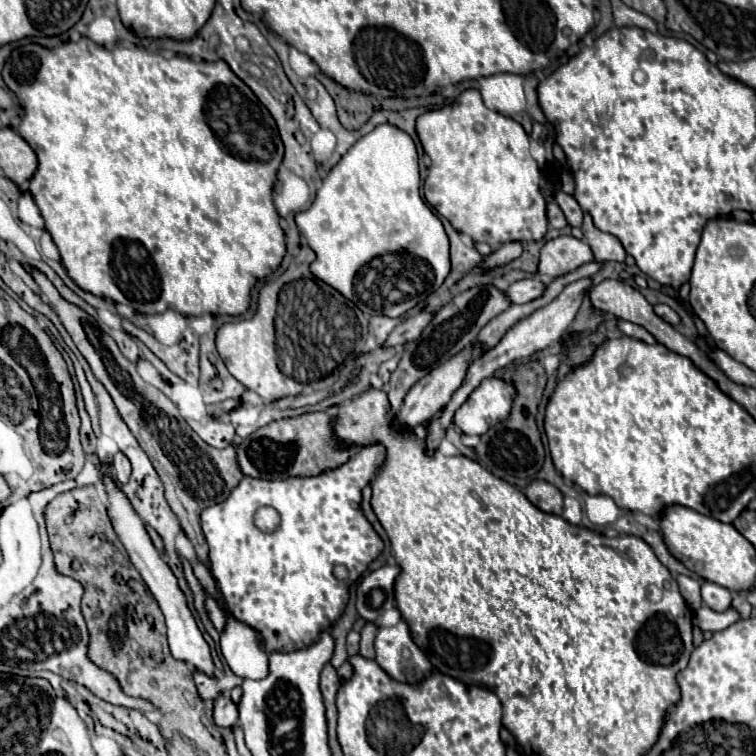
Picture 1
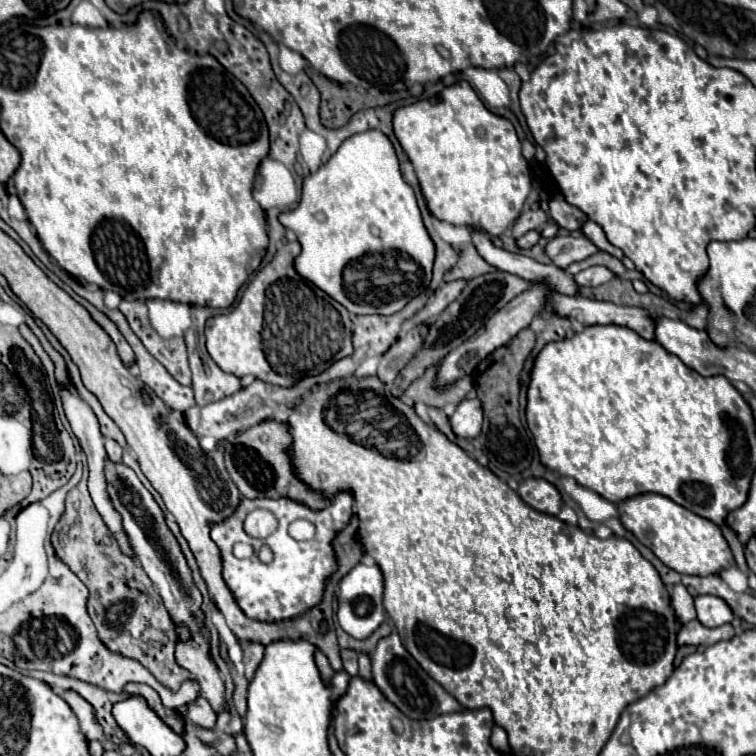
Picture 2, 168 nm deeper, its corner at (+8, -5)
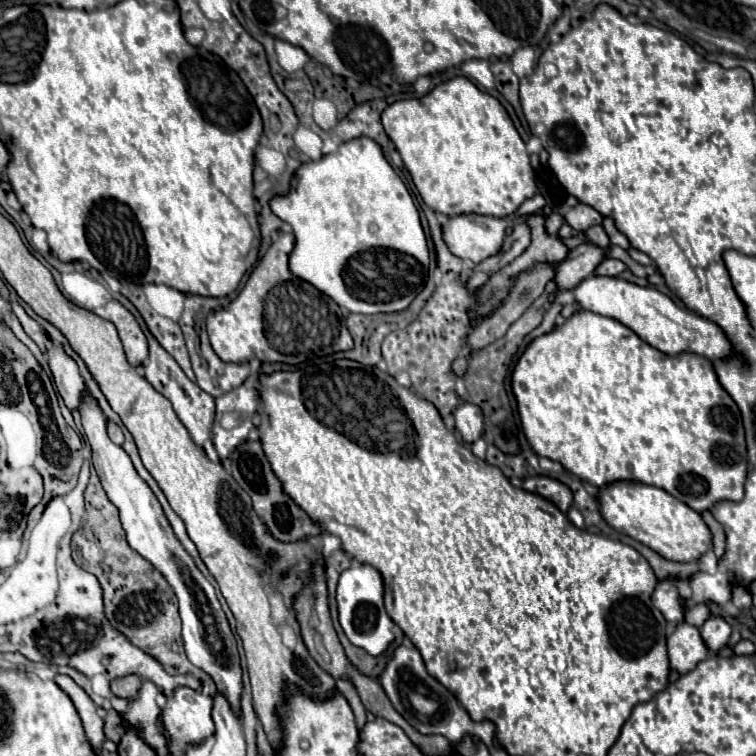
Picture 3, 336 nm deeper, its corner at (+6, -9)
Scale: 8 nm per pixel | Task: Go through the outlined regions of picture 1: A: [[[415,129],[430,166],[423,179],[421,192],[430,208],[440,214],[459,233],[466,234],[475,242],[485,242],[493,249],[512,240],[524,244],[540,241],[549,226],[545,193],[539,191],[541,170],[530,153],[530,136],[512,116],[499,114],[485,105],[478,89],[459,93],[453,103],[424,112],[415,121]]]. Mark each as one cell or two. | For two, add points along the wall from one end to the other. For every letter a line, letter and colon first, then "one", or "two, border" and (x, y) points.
A: one

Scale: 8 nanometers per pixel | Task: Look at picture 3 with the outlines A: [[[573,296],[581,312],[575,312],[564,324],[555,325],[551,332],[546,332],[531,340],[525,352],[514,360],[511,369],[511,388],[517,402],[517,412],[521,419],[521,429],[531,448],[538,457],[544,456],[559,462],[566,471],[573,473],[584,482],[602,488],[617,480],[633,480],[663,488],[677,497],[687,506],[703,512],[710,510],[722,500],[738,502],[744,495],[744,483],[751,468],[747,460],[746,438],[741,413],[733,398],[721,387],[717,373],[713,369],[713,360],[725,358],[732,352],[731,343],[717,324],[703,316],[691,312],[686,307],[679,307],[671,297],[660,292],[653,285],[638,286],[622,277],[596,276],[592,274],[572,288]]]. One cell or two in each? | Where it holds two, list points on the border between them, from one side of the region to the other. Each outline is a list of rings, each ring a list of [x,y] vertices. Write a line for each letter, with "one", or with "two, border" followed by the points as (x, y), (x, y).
A: two, border (581, 310), (595, 311), (618, 319), (642, 339), (670, 355), (691, 351), (712, 360)

